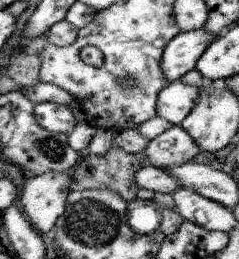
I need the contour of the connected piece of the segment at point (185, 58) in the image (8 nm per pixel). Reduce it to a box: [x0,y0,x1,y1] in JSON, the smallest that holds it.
[161,28,217,83]

